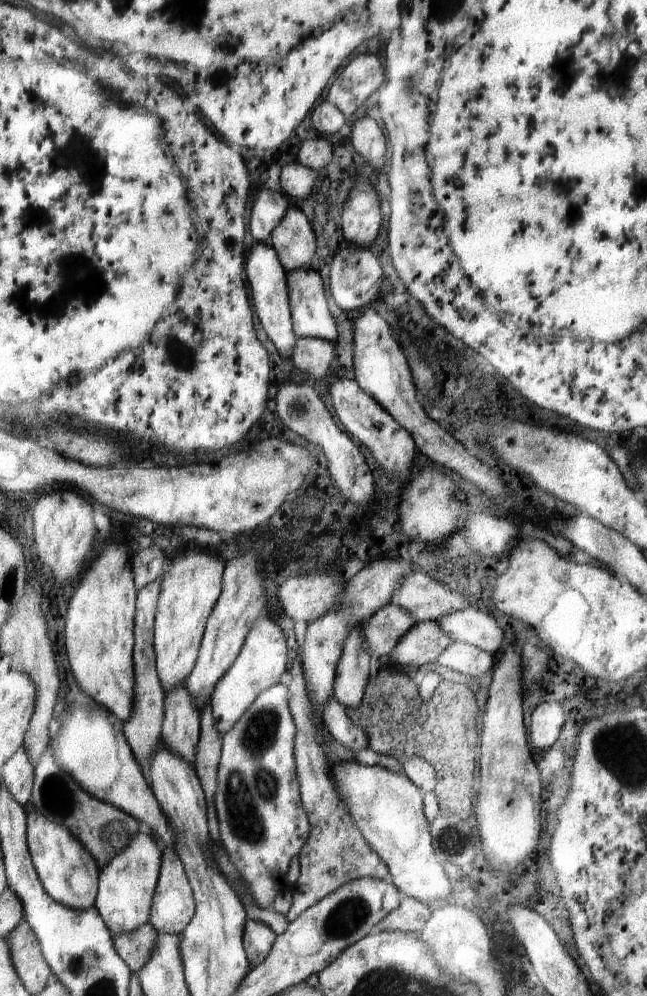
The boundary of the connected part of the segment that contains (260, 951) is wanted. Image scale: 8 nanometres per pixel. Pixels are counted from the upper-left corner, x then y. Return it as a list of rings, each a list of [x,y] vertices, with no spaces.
[[[247,919],[244,933],[245,950],[249,966],[254,968],[259,962],[266,960],[274,948],[277,935],[262,921]]]

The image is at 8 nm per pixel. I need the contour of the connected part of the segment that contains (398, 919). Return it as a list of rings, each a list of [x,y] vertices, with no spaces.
[[[402,896],[400,901],[401,903],[379,922],[376,930],[422,932],[430,918],[428,906],[414,897]]]

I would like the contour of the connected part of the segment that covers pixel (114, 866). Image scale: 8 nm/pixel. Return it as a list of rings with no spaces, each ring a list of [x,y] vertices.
[[[149,829],[140,831],[132,842],[107,867],[101,869],[96,906],[112,932],[129,933],[151,922],[156,891],[163,873],[163,851],[156,835]]]

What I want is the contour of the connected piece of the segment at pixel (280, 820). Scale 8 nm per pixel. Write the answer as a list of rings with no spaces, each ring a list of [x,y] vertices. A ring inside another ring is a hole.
[[[283,682],[265,689],[250,708],[244,712],[240,722],[223,736],[223,755],[219,768],[219,791],[217,809],[221,835],[225,847],[243,874],[256,904],[262,908],[271,905],[286,886],[286,874],[292,858],[306,844],[310,819],[304,808],[294,758],[296,722],[291,713],[290,691]]]

